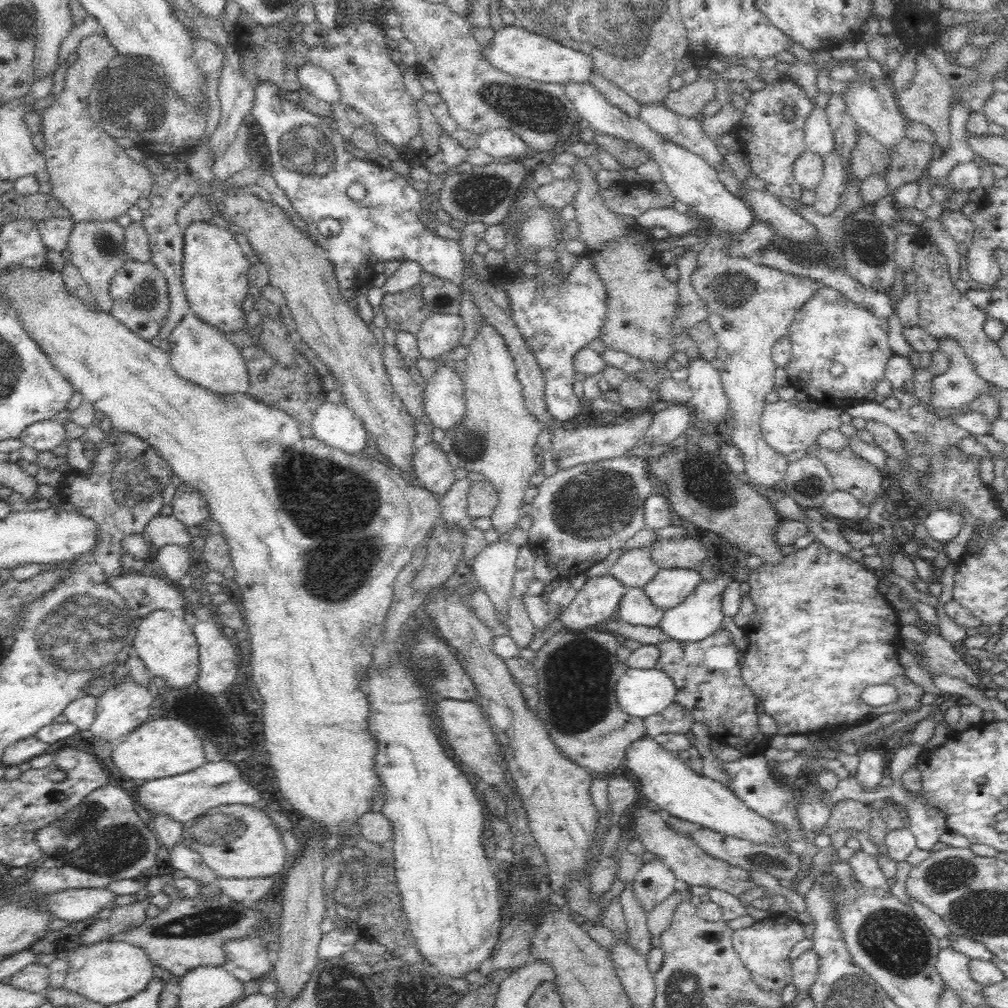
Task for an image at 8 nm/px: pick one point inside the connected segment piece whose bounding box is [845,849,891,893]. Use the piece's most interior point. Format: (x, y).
(865, 867)

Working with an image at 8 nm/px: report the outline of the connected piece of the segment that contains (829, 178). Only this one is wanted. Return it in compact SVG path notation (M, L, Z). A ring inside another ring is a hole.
M834 148L823 158L823 175L815 188L813 207L820 216L830 216L841 206L841 197L846 186L846 171L840 151Z

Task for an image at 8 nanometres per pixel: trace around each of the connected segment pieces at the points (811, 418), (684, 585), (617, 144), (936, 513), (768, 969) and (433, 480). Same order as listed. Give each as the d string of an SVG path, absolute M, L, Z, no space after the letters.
M778 399L773 403L765 403L759 423L761 435L764 440L778 454L785 457L796 450L807 450L817 442L818 435L824 430L838 430L842 422L840 414L843 410L840 407L814 407L812 410L794 405L794 399L786 401Z
M684 567L659 569L643 588L652 604L662 610L678 606L702 582L700 573Z
M597 133L594 142L600 148L610 153L623 168L636 168L643 162L650 160L647 150L636 146L636 143L628 140L615 139L614 137Z
M936 509L924 519L923 524L929 536L938 542L949 542L964 526L963 517L958 511Z
M786 913L769 914L768 917L756 921L751 926L733 930L732 944L736 954L740 957L740 961L750 974L752 974L752 981L756 982L756 985L758 985L760 989L774 991L780 995L783 988L792 980L792 963L788 956L790 956L794 945L798 944L800 940L804 940L804 938L806 938L804 935L804 925L799 923L796 918L792 918Z
M436 441L428 442L415 450L412 458L413 475L418 486L442 498L455 481L454 468L444 449Z

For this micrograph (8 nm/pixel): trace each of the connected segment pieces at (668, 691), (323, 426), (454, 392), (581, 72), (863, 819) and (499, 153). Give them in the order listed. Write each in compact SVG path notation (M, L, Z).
M627 667L618 680L616 697L620 709L634 718L660 714L675 702L676 686L665 672L656 667Z
M329 396L318 406L312 421L313 436L352 455L365 455L369 436L362 421L340 399Z
M441 364L423 389L425 414L435 428L446 431L458 424L466 412L465 386L461 375Z
M514 24L494 31L491 41L482 48L481 57L506 74L529 78L536 82L565 85L570 82L585 83L595 68L593 58L587 54L543 35L534 34L524 27L517 27Z
M840 800L831 806L831 816L822 835L832 835L840 829L854 829L869 834L871 829L871 809L857 800Z
M497 128L481 134L477 147L498 161L507 158L520 160L526 144L512 129Z

